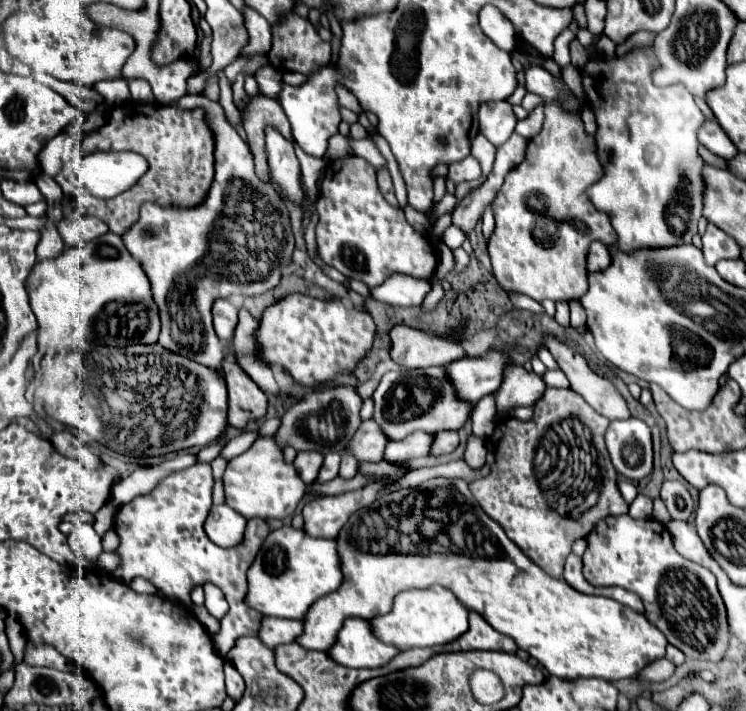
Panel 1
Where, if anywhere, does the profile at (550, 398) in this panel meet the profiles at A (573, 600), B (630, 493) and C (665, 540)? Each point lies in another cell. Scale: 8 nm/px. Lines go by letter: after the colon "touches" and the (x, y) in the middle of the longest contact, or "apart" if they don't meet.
A: touches (509, 538)
B: touches (620, 493)
C: touches (604, 518)

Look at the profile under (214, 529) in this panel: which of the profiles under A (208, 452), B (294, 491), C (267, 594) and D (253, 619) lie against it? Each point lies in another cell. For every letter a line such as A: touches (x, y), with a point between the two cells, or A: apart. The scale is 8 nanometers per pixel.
A: apart
B: touches (236, 510)
C: apart
D: touches (213, 541)

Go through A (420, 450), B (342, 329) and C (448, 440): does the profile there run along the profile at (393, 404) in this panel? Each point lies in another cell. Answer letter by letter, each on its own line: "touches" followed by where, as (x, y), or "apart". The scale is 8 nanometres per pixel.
A: touches (413, 432)
B: apart
C: touches (448, 429)

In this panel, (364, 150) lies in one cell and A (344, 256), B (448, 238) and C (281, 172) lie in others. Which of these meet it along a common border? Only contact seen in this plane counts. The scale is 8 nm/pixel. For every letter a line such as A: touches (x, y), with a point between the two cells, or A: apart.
A: touches (366, 160)
B: apart
C: apart

